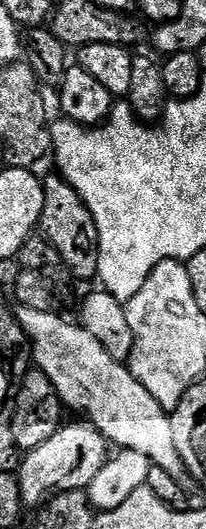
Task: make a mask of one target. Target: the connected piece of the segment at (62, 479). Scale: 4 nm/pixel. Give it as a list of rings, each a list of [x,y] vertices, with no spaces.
[[[66,422],[48,441],[43,441],[39,449],[28,452],[22,458],[20,470],[16,472],[21,496],[26,508],[40,508],[50,493],[58,491],[83,491],[89,488],[99,469],[103,469],[107,458],[107,440],[92,423]]]

